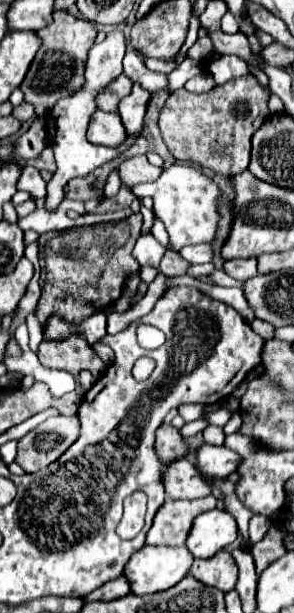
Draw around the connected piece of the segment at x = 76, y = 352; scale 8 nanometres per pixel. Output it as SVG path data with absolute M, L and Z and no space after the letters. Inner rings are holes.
M69 338L67 342L41 342L39 362L45 367L71 373L76 382L75 391L80 396L84 394L79 383L80 371L89 370L96 378L100 378L107 367L93 348L83 342L83 338Z

